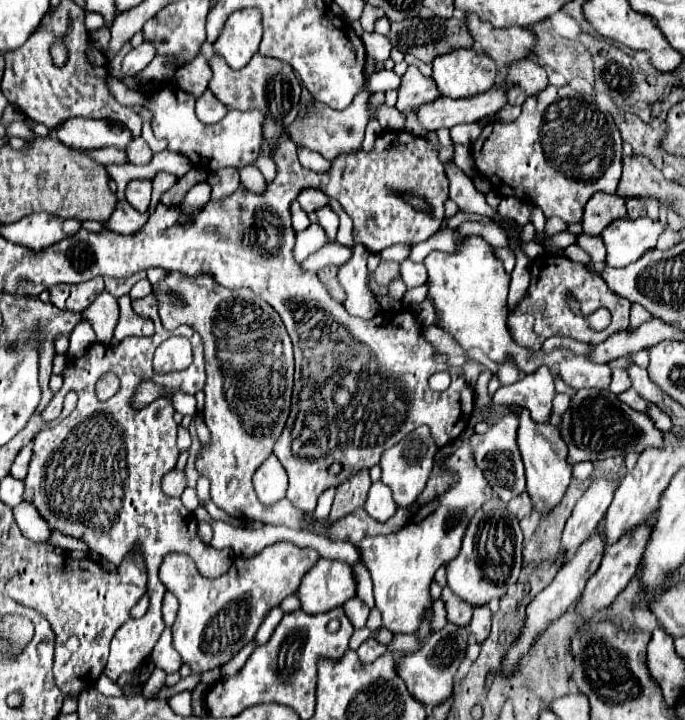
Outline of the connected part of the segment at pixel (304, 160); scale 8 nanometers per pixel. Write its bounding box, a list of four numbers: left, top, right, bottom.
[298,148,330,173]

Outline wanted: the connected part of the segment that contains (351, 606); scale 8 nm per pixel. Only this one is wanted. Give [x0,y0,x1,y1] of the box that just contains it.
[342,598,370,630]

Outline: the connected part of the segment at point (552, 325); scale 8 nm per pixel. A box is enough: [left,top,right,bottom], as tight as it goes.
[506,254,630,350]

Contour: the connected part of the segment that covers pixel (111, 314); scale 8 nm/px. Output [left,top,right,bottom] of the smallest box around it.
[82,292,118,344]

